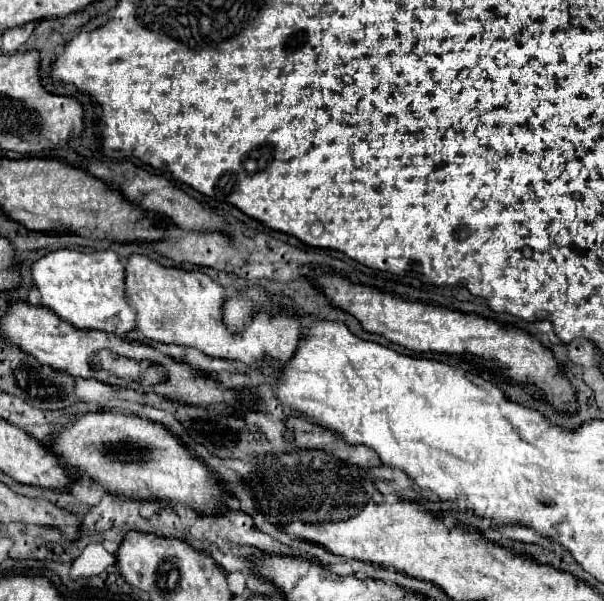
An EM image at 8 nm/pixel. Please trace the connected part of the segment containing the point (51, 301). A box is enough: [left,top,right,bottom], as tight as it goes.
[30,248,136,336]

